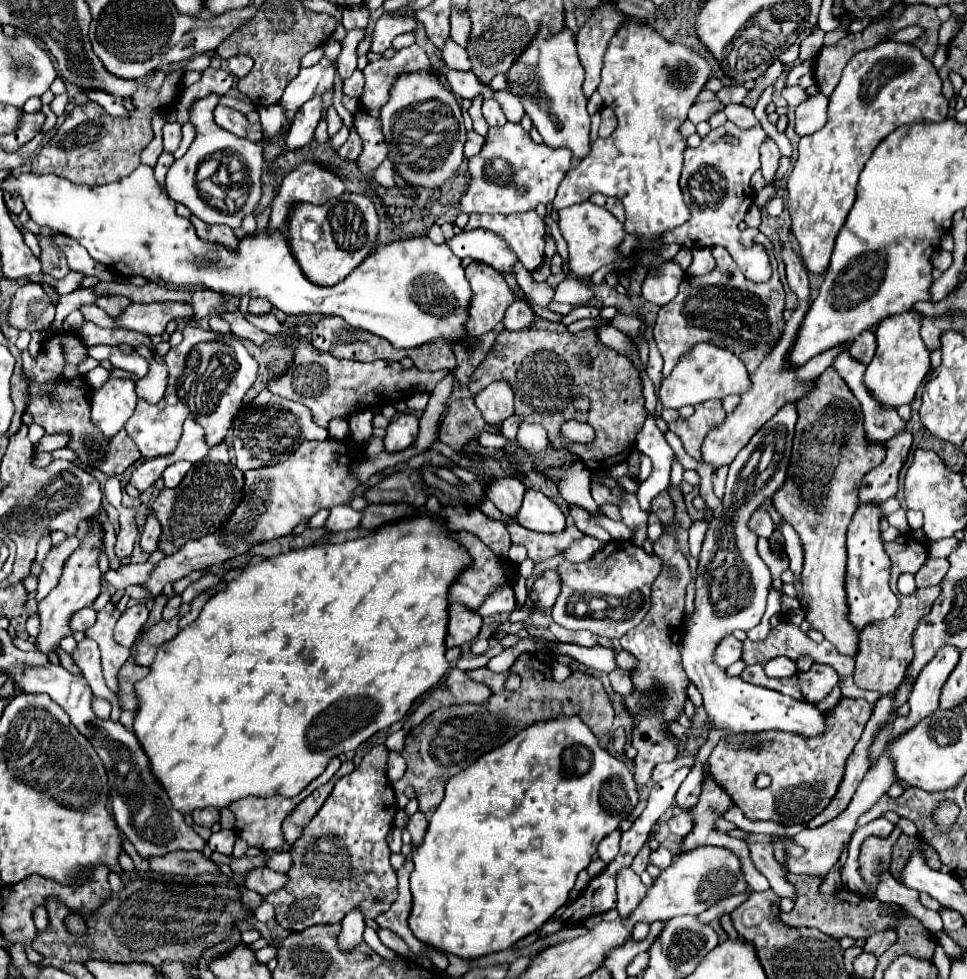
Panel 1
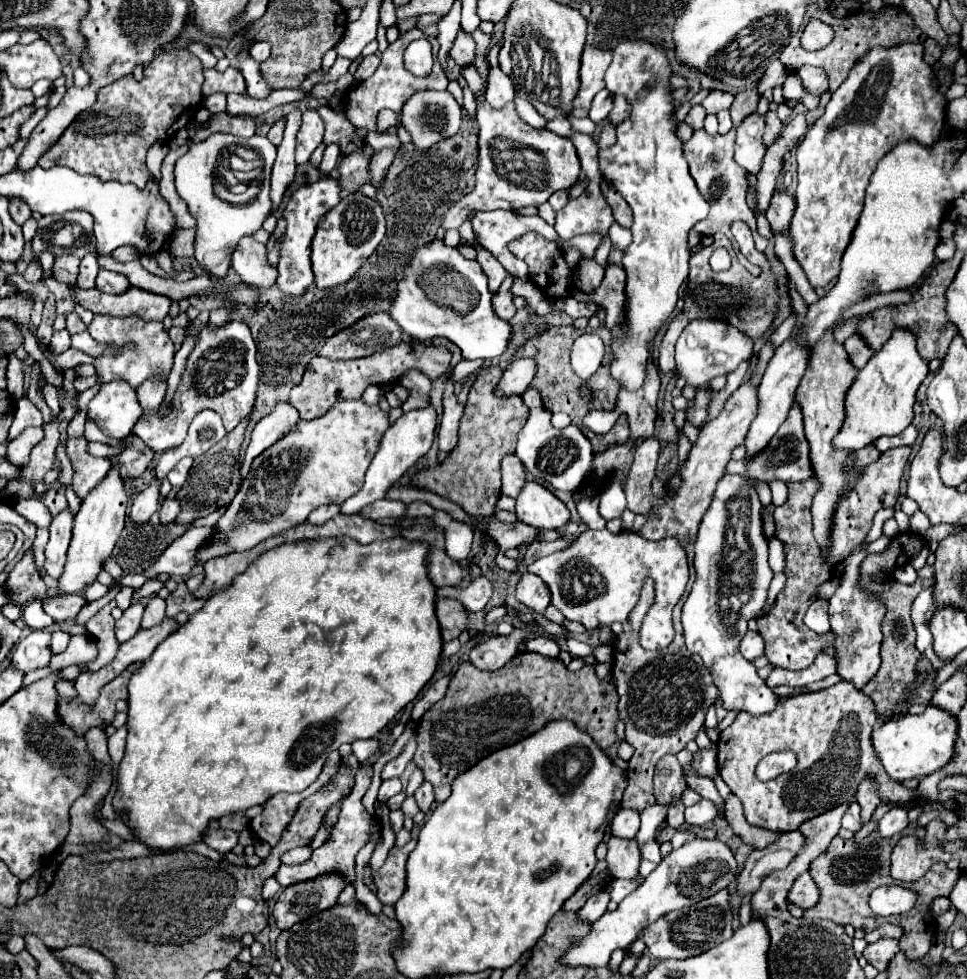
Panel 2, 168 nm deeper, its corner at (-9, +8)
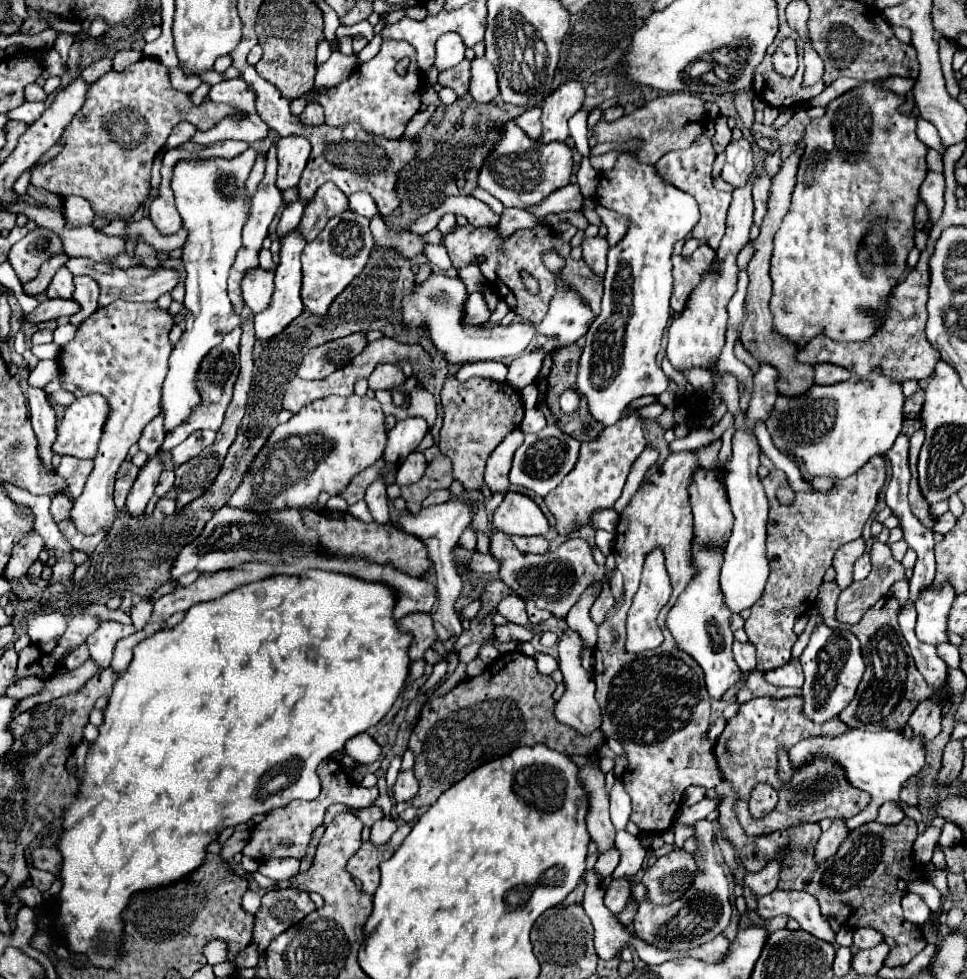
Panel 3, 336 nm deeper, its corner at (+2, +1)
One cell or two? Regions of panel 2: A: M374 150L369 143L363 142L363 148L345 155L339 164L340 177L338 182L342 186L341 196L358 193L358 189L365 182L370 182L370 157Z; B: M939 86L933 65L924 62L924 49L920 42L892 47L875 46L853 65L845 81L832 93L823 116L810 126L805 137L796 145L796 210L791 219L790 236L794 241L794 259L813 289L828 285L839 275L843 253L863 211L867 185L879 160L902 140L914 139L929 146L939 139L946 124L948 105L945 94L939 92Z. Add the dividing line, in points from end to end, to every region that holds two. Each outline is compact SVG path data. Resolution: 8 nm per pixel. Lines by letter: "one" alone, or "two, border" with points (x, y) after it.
A: one
B: one

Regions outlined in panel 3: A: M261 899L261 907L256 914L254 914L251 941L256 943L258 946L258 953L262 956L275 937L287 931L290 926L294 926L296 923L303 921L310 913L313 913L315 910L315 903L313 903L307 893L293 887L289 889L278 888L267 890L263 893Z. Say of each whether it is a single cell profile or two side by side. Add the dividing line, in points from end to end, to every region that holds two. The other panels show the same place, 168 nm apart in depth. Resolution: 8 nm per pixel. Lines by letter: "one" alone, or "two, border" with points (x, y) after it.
A: one

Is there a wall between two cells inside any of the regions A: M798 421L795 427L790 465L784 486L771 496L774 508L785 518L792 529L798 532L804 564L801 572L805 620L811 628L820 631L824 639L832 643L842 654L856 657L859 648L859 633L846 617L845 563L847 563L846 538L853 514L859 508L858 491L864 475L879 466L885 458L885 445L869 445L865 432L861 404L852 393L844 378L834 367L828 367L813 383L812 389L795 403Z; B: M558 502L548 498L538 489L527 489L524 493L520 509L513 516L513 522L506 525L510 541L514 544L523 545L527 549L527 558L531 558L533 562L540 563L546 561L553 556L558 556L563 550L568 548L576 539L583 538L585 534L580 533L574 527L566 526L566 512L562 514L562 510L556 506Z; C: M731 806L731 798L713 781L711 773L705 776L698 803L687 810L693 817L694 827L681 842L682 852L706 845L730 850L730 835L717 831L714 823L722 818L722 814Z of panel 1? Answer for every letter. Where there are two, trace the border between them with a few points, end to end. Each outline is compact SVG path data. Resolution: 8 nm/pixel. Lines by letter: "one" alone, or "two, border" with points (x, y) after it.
A: one
B: two, border (513, 521), (517, 521), (527, 529), (539, 532), (557, 532), (566, 526)
C: one

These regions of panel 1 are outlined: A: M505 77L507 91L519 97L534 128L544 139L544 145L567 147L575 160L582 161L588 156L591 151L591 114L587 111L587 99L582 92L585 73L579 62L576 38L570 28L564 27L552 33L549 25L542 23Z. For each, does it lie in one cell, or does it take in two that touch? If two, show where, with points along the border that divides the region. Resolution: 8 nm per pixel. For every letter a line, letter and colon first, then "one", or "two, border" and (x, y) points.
A: one

